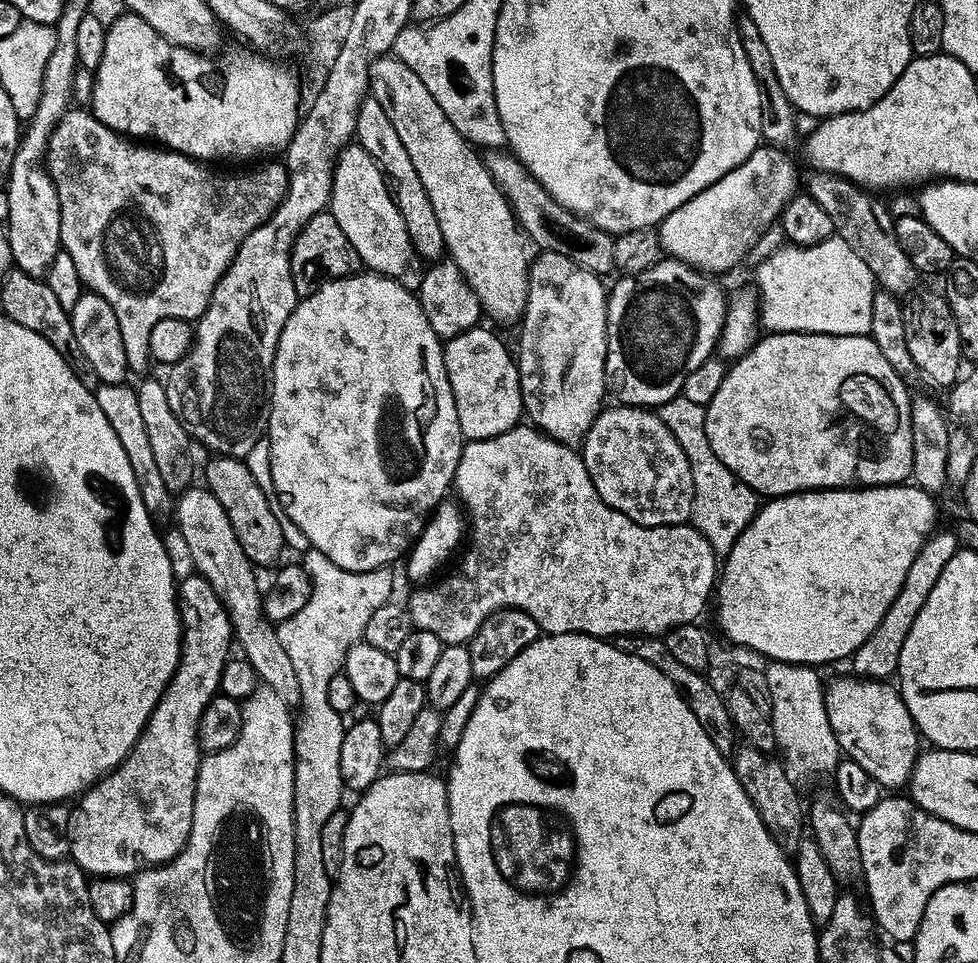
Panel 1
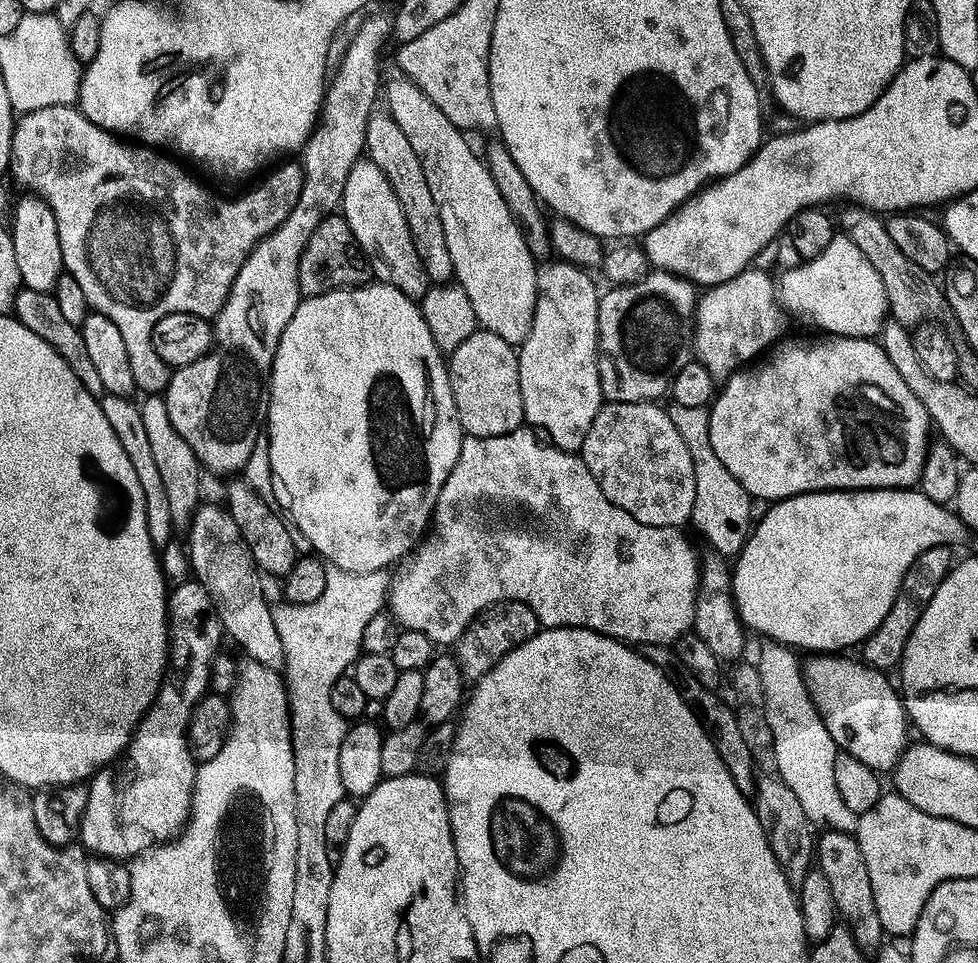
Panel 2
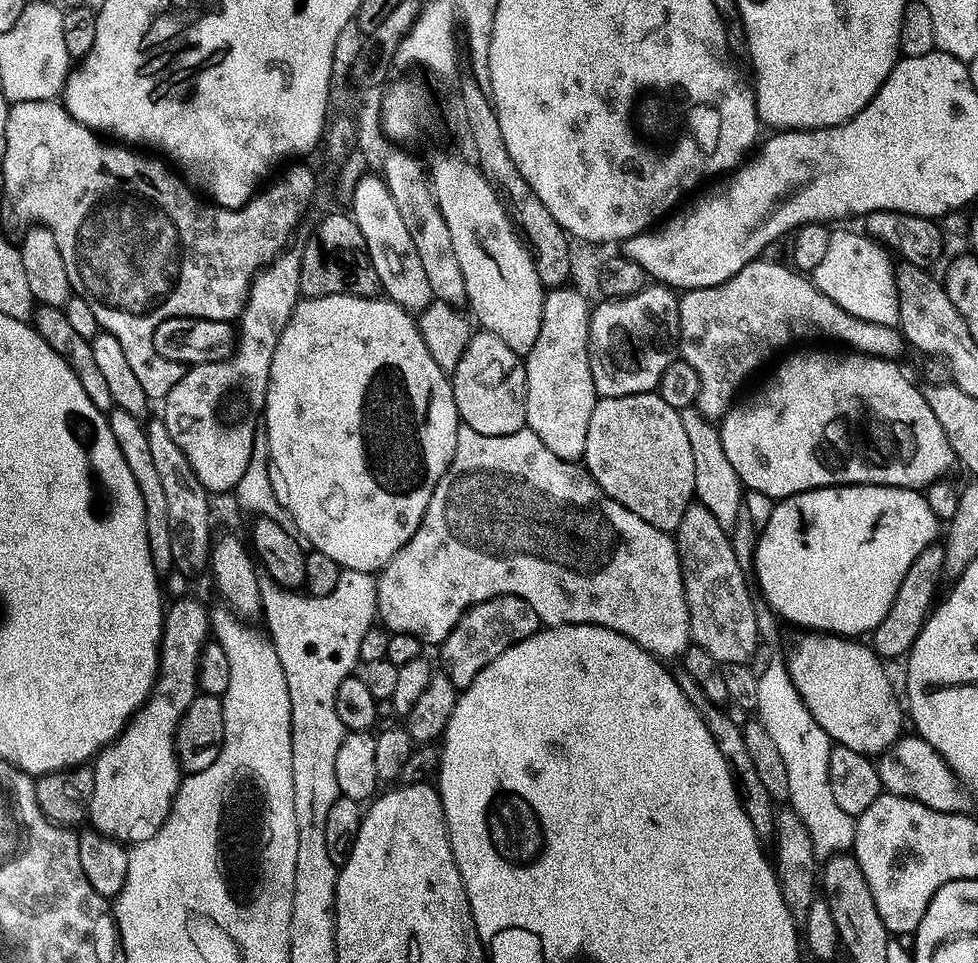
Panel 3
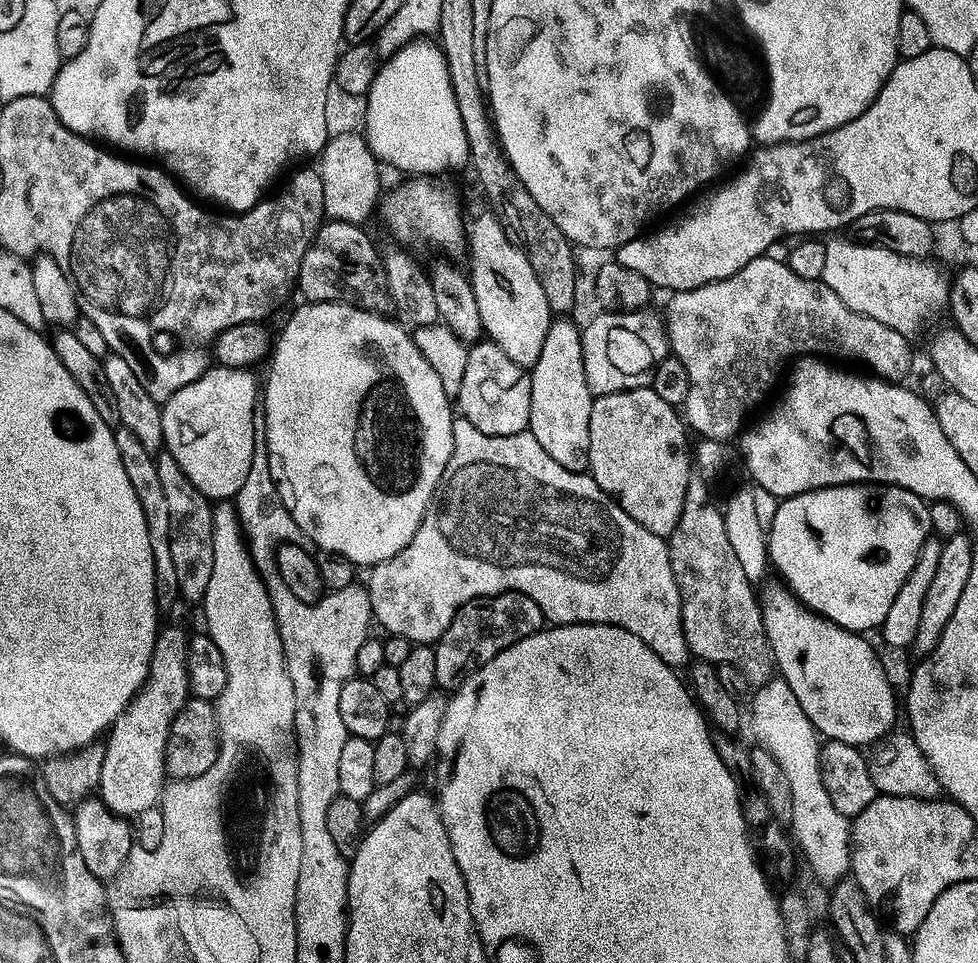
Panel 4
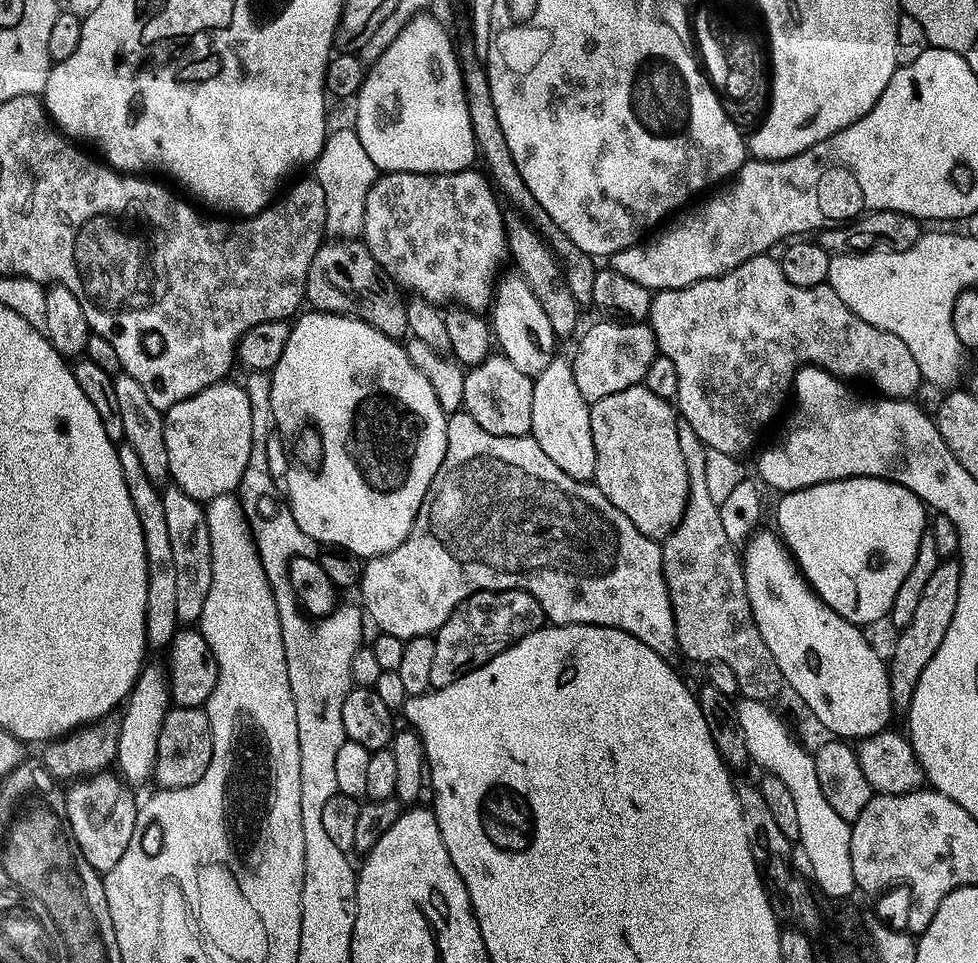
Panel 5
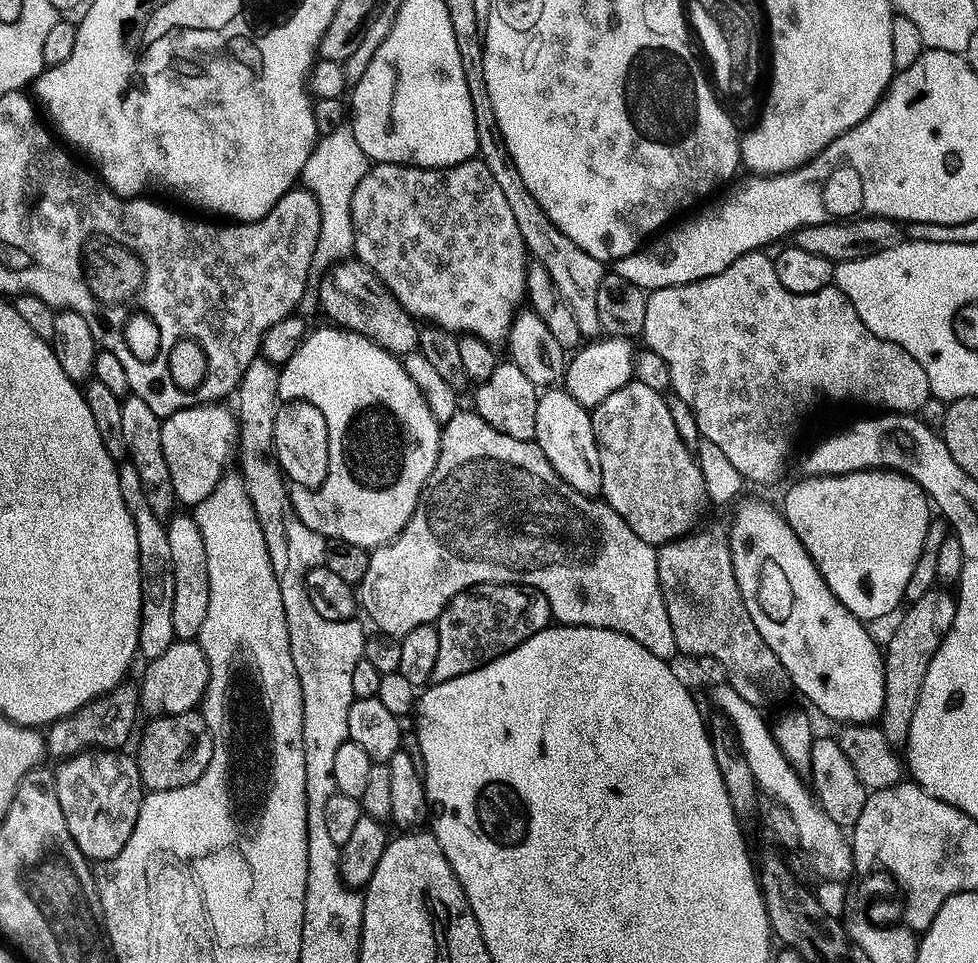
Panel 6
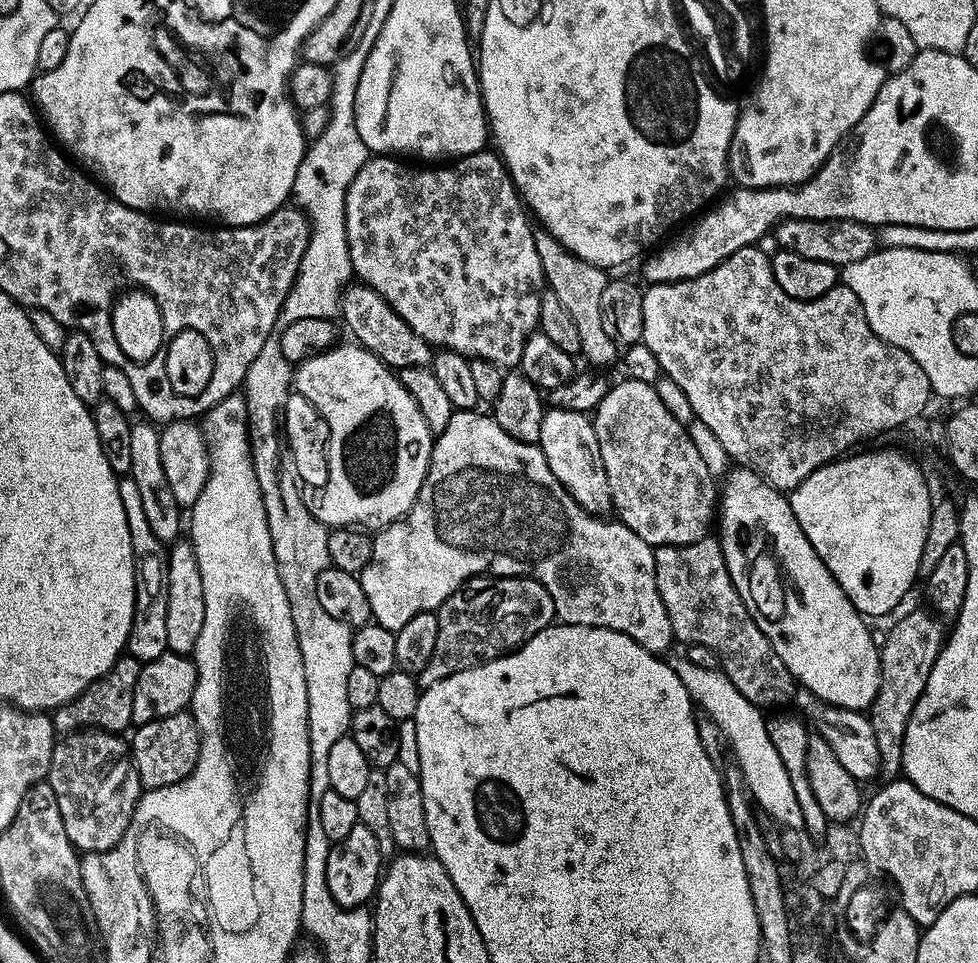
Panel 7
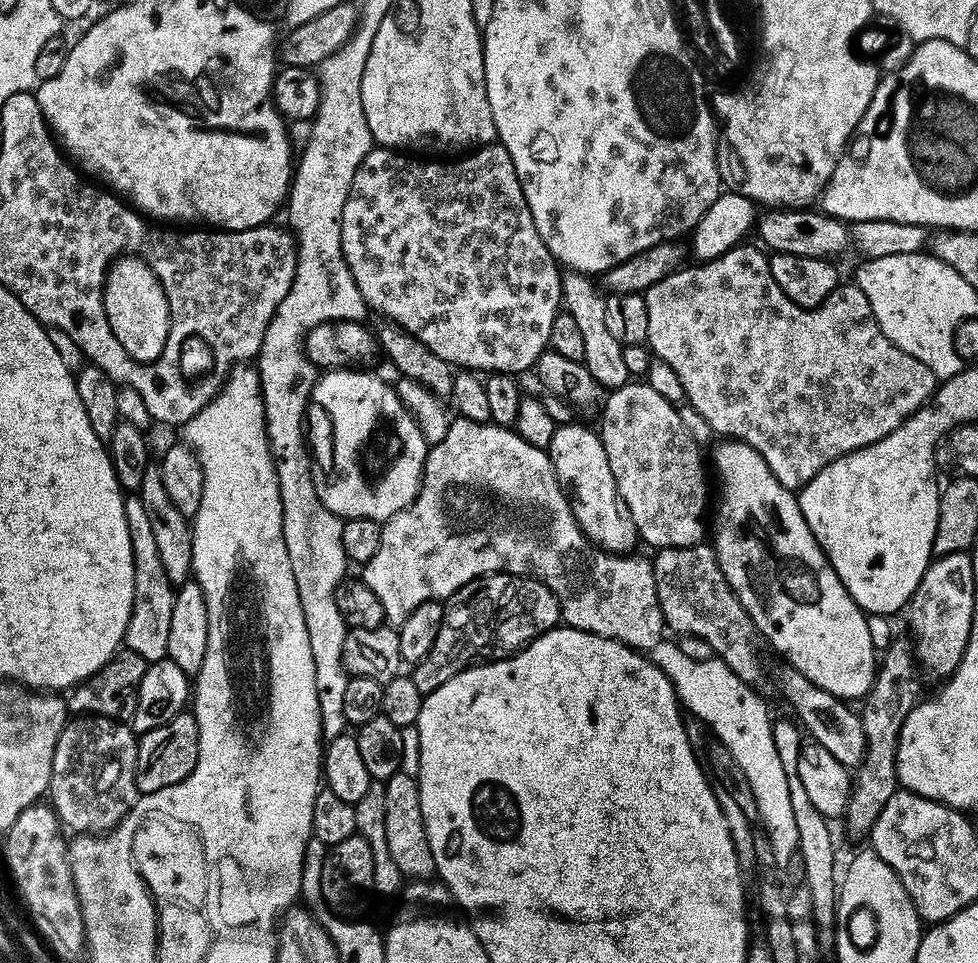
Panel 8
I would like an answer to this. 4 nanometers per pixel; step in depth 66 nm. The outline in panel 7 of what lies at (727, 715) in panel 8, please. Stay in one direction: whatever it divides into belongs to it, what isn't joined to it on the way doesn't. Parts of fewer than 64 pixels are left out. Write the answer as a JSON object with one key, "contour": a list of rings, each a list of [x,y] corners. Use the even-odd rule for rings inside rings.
{"contour":[[[685,658],[679,660],[675,661],[674,667],[682,686],[698,705],[699,711],[701,708],[720,727],[719,735],[724,735],[732,743],[735,763],[741,768],[755,807],[761,813],[764,811],[770,819],[777,820],[781,827],[803,829],[802,812],[790,786],[790,774],[786,774],[786,766],[782,758],[778,758],[774,742],[770,742],[765,713],[747,701],[720,668],[702,669]]]}

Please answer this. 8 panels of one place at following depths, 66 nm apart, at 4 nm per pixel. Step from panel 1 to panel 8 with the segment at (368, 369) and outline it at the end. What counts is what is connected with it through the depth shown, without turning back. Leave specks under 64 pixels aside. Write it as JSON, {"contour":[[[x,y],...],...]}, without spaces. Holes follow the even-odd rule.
{"contour":[[[328,370],[312,387],[311,399],[326,410],[333,424],[332,484],[323,486],[320,498],[328,510],[344,520],[366,518],[383,522],[407,508],[416,496],[430,446],[422,438],[408,408],[398,398],[395,387],[368,372],[371,371]]]}

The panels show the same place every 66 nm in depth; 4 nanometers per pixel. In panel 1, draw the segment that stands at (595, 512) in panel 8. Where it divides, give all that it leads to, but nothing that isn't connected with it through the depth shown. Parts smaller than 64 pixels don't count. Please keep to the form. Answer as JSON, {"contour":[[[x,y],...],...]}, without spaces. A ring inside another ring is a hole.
{"contour":[[[553,252],[539,255],[528,269],[528,297],[518,324],[522,402],[527,419],[543,435],[576,446],[605,403],[608,292],[605,281],[578,262]]]}

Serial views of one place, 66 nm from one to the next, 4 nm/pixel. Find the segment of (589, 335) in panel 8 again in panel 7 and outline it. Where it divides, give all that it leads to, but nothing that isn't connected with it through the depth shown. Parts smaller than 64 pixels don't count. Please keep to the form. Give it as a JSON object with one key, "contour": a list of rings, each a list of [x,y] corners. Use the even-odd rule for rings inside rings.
{"contour":[[[537,231],[535,246],[542,261],[545,283],[561,299],[562,306],[570,310],[575,324],[578,325],[578,335],[582,338],[580,356],[588,359],[592,364],[597,364],[600,368],[596,368],[600,370],[604,370],[602,368],[614,363],[615,360],[617,363],[618,345],[602,327],[602,295],[610,279],[607,271],[578,258],[549,232]]]}

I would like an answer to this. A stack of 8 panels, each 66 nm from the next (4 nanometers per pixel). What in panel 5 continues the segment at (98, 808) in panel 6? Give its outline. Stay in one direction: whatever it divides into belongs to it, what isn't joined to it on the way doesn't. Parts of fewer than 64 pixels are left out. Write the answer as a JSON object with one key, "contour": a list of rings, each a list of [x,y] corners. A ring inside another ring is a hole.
{"contour":[[[97,770],[69,783],[63,793],[68,825],[78,842],[78,850],[82,850],[82,858],[86,858],[86,862],[90,862],[90,866],[95,872],[103,874],[114,870],[118,858],[122,858],[122,854],[126,854],[126,846],[130,846],[130,842],[137,835],[136,800],[132,797],[131,791],[133,792],[133,789],[115,771]]]}

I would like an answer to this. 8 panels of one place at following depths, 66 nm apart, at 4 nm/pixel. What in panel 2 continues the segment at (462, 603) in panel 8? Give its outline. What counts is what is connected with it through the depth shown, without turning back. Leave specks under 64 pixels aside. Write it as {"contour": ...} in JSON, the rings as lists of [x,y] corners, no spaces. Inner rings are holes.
{"contour":[[[499,600],[497,604],[484,609],[474,617],[472,625],[454,645],[454,655],[465,681],[475,682],[490,674],[490,670],[502,662],[510,649],[522,646],[522,642],[534,638],[541,628],[534,610],[517,600]]]}

